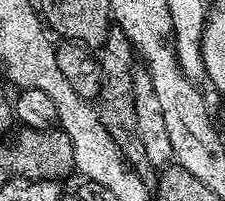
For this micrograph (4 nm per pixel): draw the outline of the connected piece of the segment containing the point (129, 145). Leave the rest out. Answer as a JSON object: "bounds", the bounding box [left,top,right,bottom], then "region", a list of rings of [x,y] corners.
{"bounds":[98,27,158,183],"region":[[[115,27],[108,30],[103,45],[98,49],[98,60],[100,63],[100,96],[98,98],[98,112],[102,119],[102,127],[110,131],[110,139],[118,143],[118,151],[128,160],[133,171],[147,183],[157,180],[158,173],[146,157],[146,150],[142,147],[141,136],[138,135],[137,116],[134,109],[134,83],[132,74],[134,72],[134,46],[130,39],[121,29]]]}

